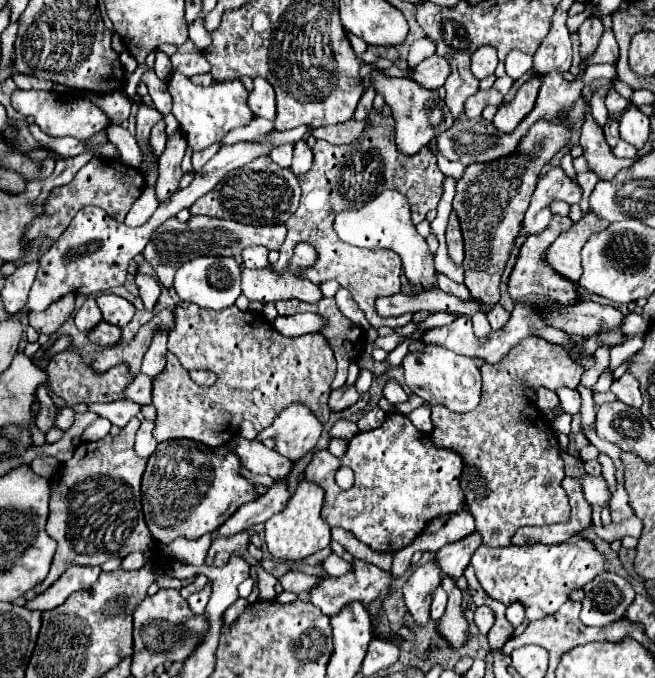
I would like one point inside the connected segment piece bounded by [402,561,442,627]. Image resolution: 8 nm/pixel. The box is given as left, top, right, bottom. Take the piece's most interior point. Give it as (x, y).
(425, 579)

